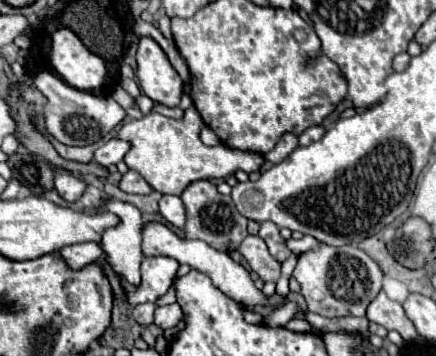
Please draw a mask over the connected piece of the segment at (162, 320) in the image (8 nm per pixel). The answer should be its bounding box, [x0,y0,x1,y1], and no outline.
[155,304,183,330]

